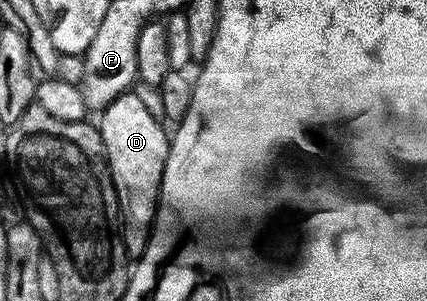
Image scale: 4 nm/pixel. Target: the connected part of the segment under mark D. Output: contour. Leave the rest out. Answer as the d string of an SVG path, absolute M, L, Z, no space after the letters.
M135 94L119 95L117 101L102 111L103 123L98 124L105 141L107 164L111 166L111 180L119 198L123 244L131 257L142 255L147 247L155 212L159 210L159 190L163 184L169 146L168 132L163 132L154 113L147 108L146 101Z

